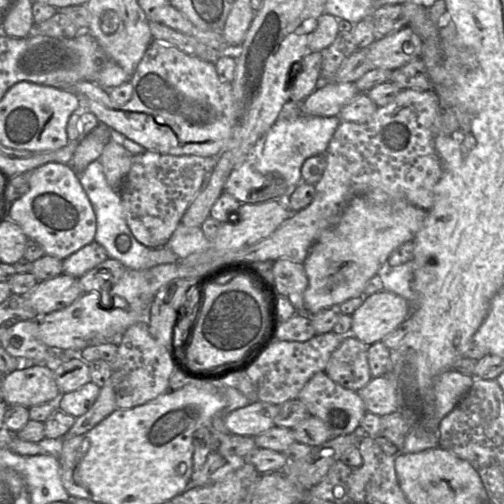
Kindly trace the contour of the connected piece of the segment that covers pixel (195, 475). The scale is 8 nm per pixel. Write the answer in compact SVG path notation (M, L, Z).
M211 451L203 467L198 471L193 471L188 488L219 482L244 464L243 457L237 455L223 456L218 452Z

